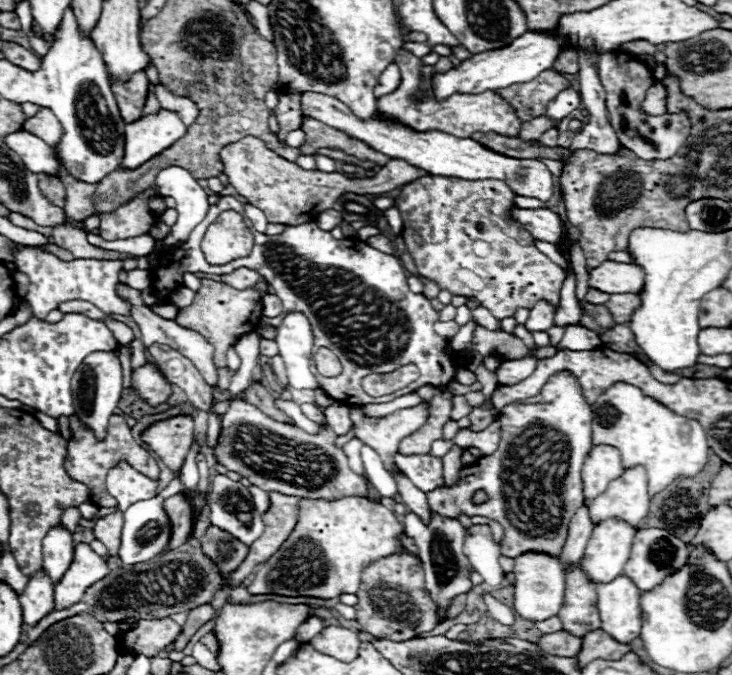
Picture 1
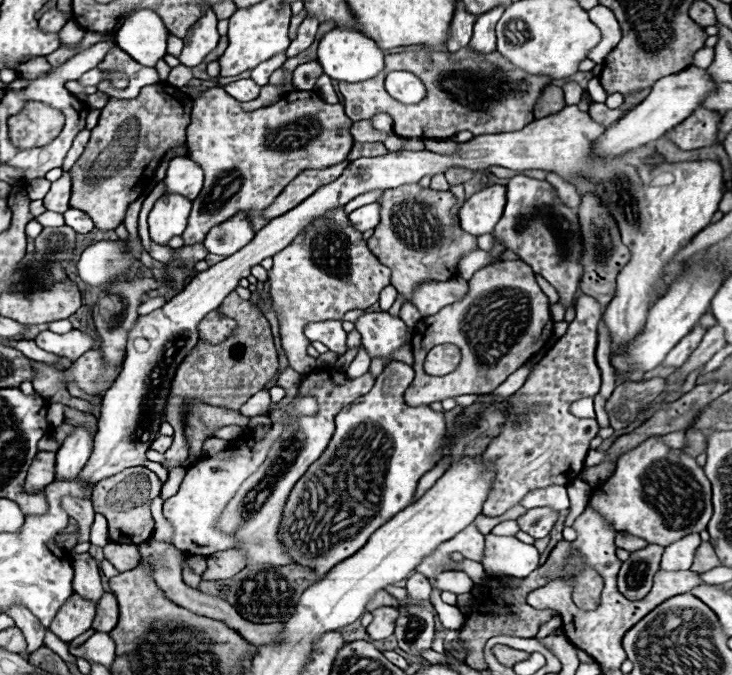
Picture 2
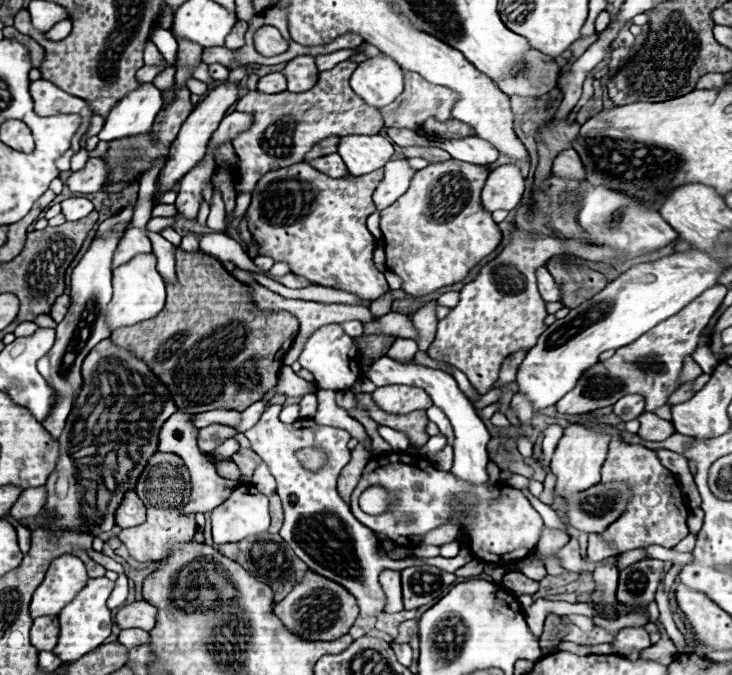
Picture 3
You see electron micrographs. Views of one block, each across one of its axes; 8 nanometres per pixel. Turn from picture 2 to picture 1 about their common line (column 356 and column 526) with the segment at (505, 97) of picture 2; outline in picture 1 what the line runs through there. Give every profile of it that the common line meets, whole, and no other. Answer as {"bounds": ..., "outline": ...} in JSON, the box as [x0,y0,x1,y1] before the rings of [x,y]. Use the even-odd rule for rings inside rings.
{"bounds":[496,70,570,122],"outline":[[[544,70],[534,82],[524,82],[522,86],[508,86],[506,90],[496,90],[518,114],[520,120],[528,122],[546,112],[550,100],[554,100],[570,82],[556,70]]]}

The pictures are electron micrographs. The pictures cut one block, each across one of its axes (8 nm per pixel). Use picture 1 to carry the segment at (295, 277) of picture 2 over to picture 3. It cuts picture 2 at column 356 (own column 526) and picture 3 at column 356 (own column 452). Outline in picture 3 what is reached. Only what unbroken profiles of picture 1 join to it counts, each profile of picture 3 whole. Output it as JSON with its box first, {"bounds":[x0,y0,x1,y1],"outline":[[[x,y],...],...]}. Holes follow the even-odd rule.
{"bounds":[246,162,390,300],"outline":[[[306,162],[264,174],[246,212],[248,228],[258,244],[258,256],[286,262],[292,274],[304,276],[312,284],[346,290],[366,300],[380,298],[390,288],[384,274],[372,264],[376,240],[366,228],[366,218],[376,212],[372,194],[382,174],[384,170],[362,178],[330,178]]]}

